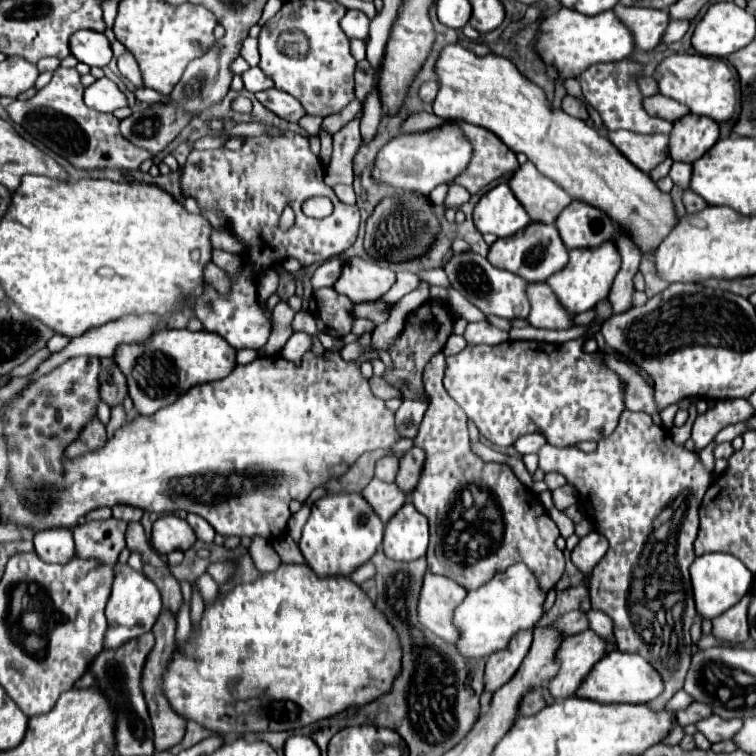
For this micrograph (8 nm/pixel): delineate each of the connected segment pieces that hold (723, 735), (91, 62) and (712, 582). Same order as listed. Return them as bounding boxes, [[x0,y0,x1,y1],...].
[[696,714,742,742],[70,30,112,68],[690,552,754,618]]

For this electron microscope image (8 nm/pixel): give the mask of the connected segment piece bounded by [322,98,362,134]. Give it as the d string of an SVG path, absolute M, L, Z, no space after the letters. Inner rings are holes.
M354 98L344 110L340 110L338 114L330 114L330 116L326 116L324 118L324 122L322 122L322 128L326 128L328 132L338 132L342 126L346 126L348 122L352 122L358 114L360 114L360 110L362 110L362 104L360 104L360 100L358 98Z

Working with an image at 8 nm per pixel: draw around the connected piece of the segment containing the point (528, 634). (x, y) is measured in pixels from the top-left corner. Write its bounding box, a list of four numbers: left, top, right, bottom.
[484,630,532,692]

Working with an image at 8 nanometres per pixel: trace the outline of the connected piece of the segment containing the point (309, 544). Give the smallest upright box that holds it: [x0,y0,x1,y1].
[300,494,384,576]

